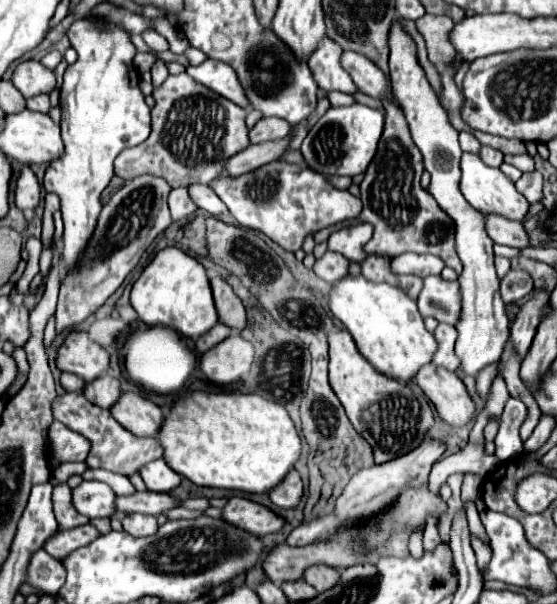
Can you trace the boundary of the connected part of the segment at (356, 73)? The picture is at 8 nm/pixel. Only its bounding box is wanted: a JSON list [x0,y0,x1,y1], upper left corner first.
[342,50,396,102]

